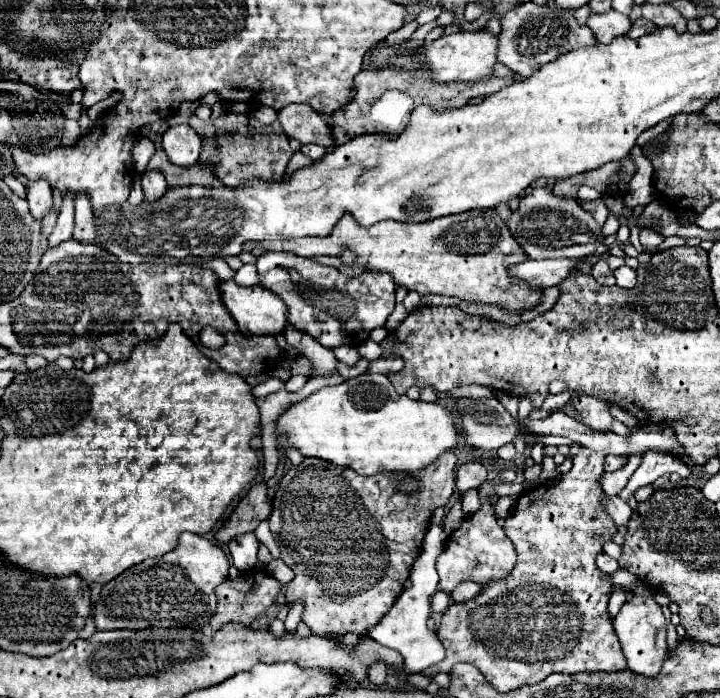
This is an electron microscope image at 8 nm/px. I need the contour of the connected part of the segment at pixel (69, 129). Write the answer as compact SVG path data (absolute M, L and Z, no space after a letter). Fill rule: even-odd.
M66 121L64 125L64 135L62 135L62 145L76 145L82 137L82 129L76 121Z

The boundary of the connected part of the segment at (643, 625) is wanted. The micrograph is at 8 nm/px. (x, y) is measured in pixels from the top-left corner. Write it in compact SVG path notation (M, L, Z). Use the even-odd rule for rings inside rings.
M650 595L630 597L622 605L618 615L614 617L614 631L616 631L618 641L622 645L624 657L628 661L628 669L634 669L636 673L646 675L646 677L656 677L664 659L666 659L666 653L668 653L666 619L662 615L660 605Z

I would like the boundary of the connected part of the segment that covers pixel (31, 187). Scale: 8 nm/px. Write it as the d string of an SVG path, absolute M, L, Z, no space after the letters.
M30 181L26 187L30 213L34 219L42 219L52 209L52 189L46 181Z

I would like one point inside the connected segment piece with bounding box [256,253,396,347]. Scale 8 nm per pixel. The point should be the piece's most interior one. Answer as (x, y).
(335, 309)

